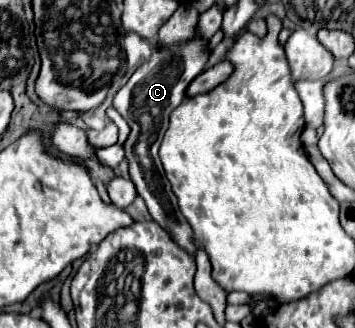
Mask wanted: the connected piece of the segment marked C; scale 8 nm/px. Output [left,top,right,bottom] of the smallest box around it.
[113,38,209,256]

